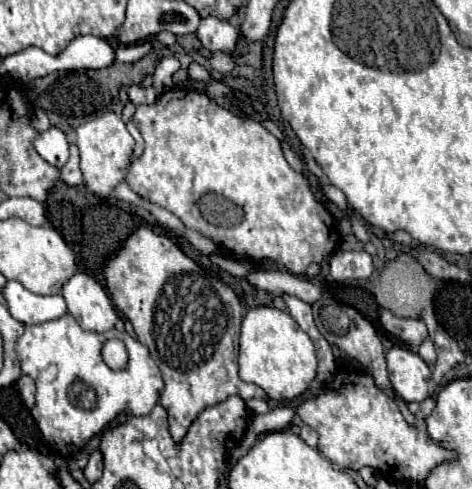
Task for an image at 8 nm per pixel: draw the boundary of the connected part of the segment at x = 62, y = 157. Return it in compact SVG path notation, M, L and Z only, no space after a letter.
M51 127L43 133L39 133L35 139L33 139L33 145L37 149L37 153L53 167L61 169L65 163L67 163L67 157L69 157L69 145L67 145L67 137L61 129L57 127Z

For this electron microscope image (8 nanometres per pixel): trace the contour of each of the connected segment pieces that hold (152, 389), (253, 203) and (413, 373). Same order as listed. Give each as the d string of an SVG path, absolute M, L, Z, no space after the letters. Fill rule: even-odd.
M69 313L51 323L27 325L25 333L17 339L17 355L21 361L21 371L27 373L29 377L33 377L33 381L37 385L37 401L35 401L31 415L37 421L39 429L43 429L43 439L49 443L49 447L65 459L69 459L71 455L81 451L87 445L87 441L93 435L97 435L99 431L103 431L103 427L109 425L109 421L113 421L121 411L131 411L133 415L147 415L157 405L161 389L163 389L161 371L159 371L157 363L153 361L149 349L145 349L145 345L141 345L137 339L129 337L125 331L119 333L117 329L111 329L105 333L83 331ZM113 337L121 339L129 353L129 363L121 371L109 369L101 357L103 343Z
M171 89L171 91L163 93L155 105L139 105L137 111L135 111L135 115L133 115L133 121L135 121L135 127L143 135L145 149L143 149L143 155L131 163L131 169L129 169L127 177L125 177L125 183L131 187L131 191L135 191L137 195L141 195L143 199L149 199L155 205L159 205L163 209L169 209L173 215L177 215L183 221L185 227L203 233L205 237L213 239L219 247L235 253L233 255L235 259L239 259L239 261L263 261L263 259L271 259L275 263L281 263L289 273L293 273L297 277L303 277L305 269L311 263L321 263L323 257L329 255L337 247L339 233L333 235L333 217L331 217L331 213L313 197L313 193L309 191L309 183L305 181L305 177L299 175L299 173L295 173L289 167L289 163L285 161L281 143L261 123L257 123L253 119L241 119L241 117L233 115L231 111L219 107L205 93L199 93L199 91L193 91L193 89Z
M391 347L385 357L391 385L407 403L429 397L431 371L415 351L405 347Z

